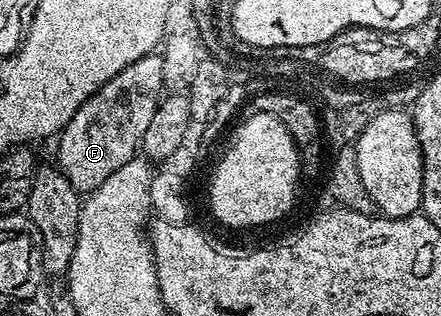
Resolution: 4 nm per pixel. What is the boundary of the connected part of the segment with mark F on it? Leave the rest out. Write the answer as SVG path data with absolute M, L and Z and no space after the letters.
M159 52L147 53L142 59L130 63L114 79L110 79L98 90L70 119L70 123L58 134L60 146L56 149L55 164L60 173L66 175L77 193L87 195L93 193L118 167L137 156L141 141L150 124L156 108L165 92L163 56Z

